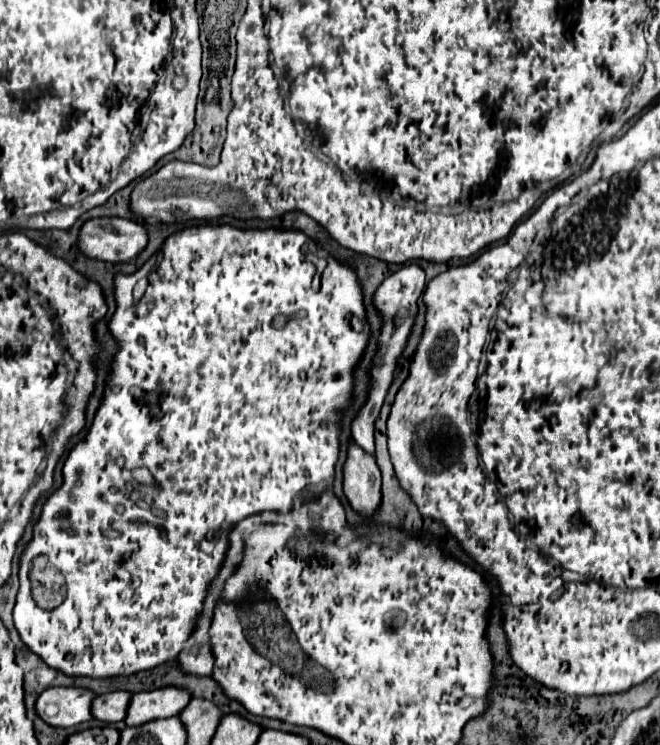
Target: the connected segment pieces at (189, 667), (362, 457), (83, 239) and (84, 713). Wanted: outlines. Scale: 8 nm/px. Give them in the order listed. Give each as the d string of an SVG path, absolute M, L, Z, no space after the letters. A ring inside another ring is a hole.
M197 622L191 632L191 640L185 642L183 652L177 654L179 670L185 674L193 676L209 676L213 658L211 658L211 648L209 648L209 634L197 632Z
M349 442L347 460L343 464L343 492L353 510L369 516L381 502L381 474L375 456Z
M91 218L79 234L79 248L85 256L113 264L137 258L147 242L145 226L127 218Z
M47 688L45 692L41 692L37 696L35 712L41 720L45 720L47 724L51 724L55 728L71 728L71 726L91 720L93 698L95 698L95 694L87 688Z

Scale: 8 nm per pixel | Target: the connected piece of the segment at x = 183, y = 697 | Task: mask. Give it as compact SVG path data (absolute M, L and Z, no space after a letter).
M173 686L133 694L129 700L129 712L125 716L125 724L137 726L149 720L177 716L189 704L189 700L191 700L189 692Z

